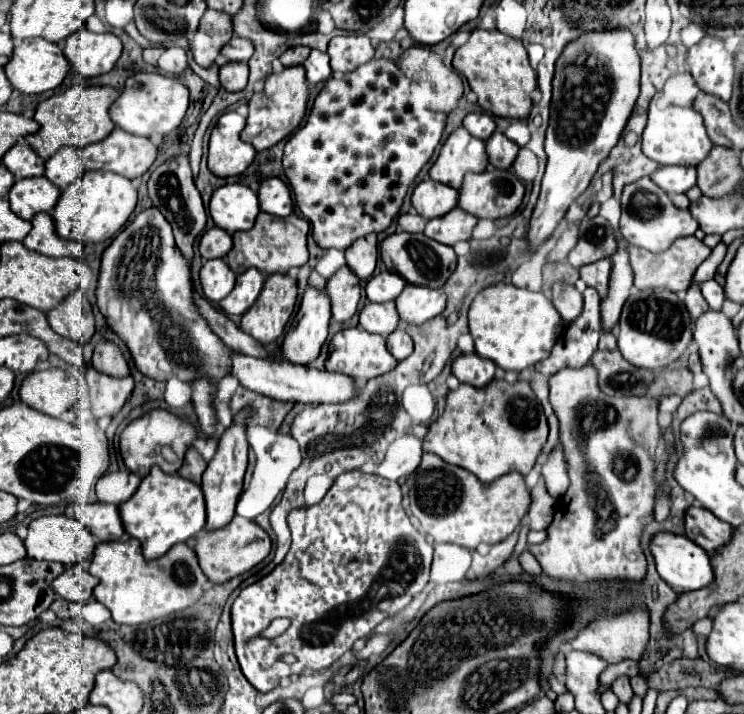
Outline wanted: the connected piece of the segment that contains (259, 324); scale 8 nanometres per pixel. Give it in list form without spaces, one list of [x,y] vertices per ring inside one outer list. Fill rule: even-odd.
[[[270,274],[256,304],[242,316],[240,330],[262,346],[276,342],[294,312],[296,294],[296,278],[288,274]]]

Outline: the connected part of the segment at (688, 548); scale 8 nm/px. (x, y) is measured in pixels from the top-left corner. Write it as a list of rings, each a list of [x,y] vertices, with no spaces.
[[[658,534],[652,540],[652,554],[654,554],[656,570],[658,570],[660,578],[666,584],[670,584],[676,592],[692,592],[692,590],[706,588],[716,578],[714,576],[714,568],[710,564],[710,556],[700,546],[696,546],[692,540],[688,540],[686,536]]]

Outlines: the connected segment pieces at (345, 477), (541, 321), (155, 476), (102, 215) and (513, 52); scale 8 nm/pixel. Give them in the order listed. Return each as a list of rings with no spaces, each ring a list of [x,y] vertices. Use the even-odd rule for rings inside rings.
[[[352,470],[352,472],[344,472],[340,474],[332,488],[328,490],[328,494],[324,496],[324,500],[320,504],[314,504],[310,508],[300,508],[300,510],[294,510],[290,512],[288,516],[288,526],[290,526],[290,532],[292,532],[292,546],[288,550],[288,556],[282,560],[280,566],[276,566],[268,576],[264,576],[262,580],[250,584],[248,588],[244,588],[236,602],[232,604],[232,630],[234,630],[234,646],[236,646],[236,656],[238,656],[238,662],[242,666],[242,672],[244,676],[248,678],[248,682],[258,690],[258,692],[268,692],[272,688],[278,686],[278,682],[282,678],[288,678],[288,676],[294,676],[294,674],[302,674],[304,670],[312,670],[312,672],[320,672],[320,670],[326,670],[330,668],[332,664],[336,664],[346,652],[352,650],[352,644],[358,640],[358,638],[364,638],[364,636],[370,636],[372,630],[376,628],[376,624],[380,624],[384,618],[400,612],[402,608],[406,608],[410,604],[410,600],[422,592],[422,588],[428,584],[428,572],[430,572],[430,564],[432,564],[432,546],[424,540],[422,534],[418,534],[414,530],[414,526],[410,524],[404,508],[402,508],[402,492],[400,492],[400,486],[392,480],[386,480],[386,478],[380,478],[376,474],[364,474],[360,470]],[[274,618],[290,618],[290,628],[278,636],[278,638],[264,638],[262,632],[268,628],[268,624],[274,620]],[[284,654],[294,654],[296,656],[296,662],[294,664],[286,664],[282,662],[282,656]]]
[[[496,284],[474,298],[470,312],[470,334],[474,338],[476,354],[496,362],[502,370],[522,372],[544,360],[562,328],[562,318],[554,304],[542,292],[530,292],[512,284]]]
[[[154,466],[134,496],[120,504],[120,516],[126,532],[140,540],[144,558],[154,560],[164,556],[174,544],[186,542],[190,536],[196,536],[204,528],[206,504],[202,488],[196,482],[184,480],[178,474],[166,474]]]
[[[88,170],[80,180],[62,190],[52,218],[58,236],[78,242],[104,242],[112,238],[134,212],[136,186],[132,180],[104,170]]]
[[[472,30],[466,44],[462,44],[452,60],[452,66],[468,80],[470,88],[478,96],[482,110],[508,116],[508,118],[526,118],[532,108],[530,94],[536,90],[536,72],[528,64],[528,52],[522,40],[504,36],[498,30]]]

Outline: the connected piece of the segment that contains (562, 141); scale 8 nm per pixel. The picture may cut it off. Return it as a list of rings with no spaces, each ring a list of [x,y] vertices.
[[[630,30],[588,32],[570,42],[556,62],[550,126],[546,130],[548,164],[542,190],[530,218],[528,244],[540,246],[548,240],[568,206],[588,188],[598,164],[616,146],[640,92],[640,56]]]

